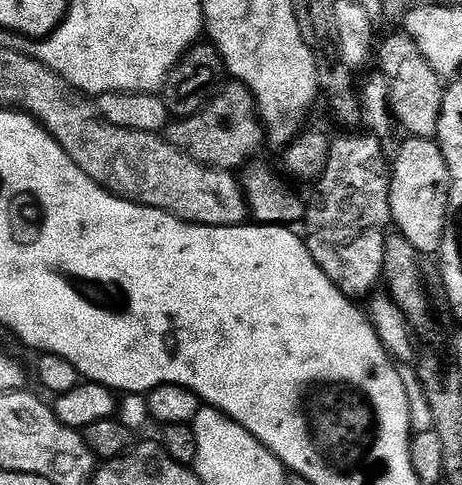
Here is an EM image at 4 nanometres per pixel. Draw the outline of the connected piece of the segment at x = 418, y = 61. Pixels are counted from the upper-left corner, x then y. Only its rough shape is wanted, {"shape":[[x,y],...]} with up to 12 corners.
{"shape":[[405,32],[381,39],[393,121],[434,138],[443,79]]}

